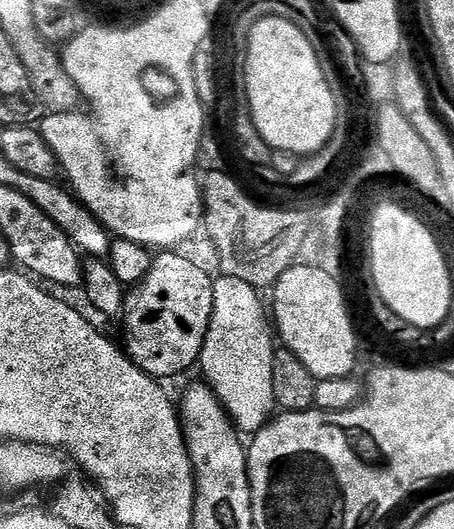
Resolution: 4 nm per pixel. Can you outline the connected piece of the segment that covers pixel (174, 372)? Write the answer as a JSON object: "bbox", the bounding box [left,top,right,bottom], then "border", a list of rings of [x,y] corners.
{"bbox":[122,250,216,382],"border":[[[164,250],[152,261],[150,274],[142,283],[136,285],[124,297],[124,340],[122,347],[129,360],[137,368],[161,382],[167,376],[180,376],[187,368],[196,368],[200,359],[200,351],[206,342],[206,334],[210,326],[210,318],[216,309],[216,295],[212,289],[214,280],[204,268],[199,268],[188,256],[179,256],[176,250]]]}

